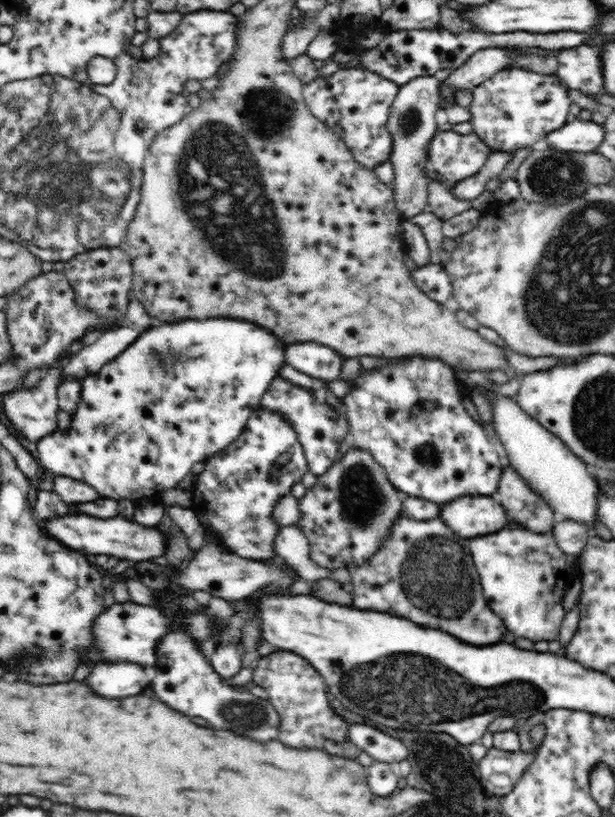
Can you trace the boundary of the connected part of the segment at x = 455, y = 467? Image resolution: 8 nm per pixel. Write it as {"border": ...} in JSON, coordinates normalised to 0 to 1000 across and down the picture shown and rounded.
{"border":[[[667,436],[626,446],[610,454],[589,453],[576,465],[571,480],[556,487],[569,520],[567,537],[574,546],[597,551],[624,572],[631,588],[663,607],[689,610],[714,618],[748,607],[802,607],[816,583],[818,547],[793,525],[771,515],[754,499],[753,486],[764,477],[738,459],[730,446],[709,438]]]}

